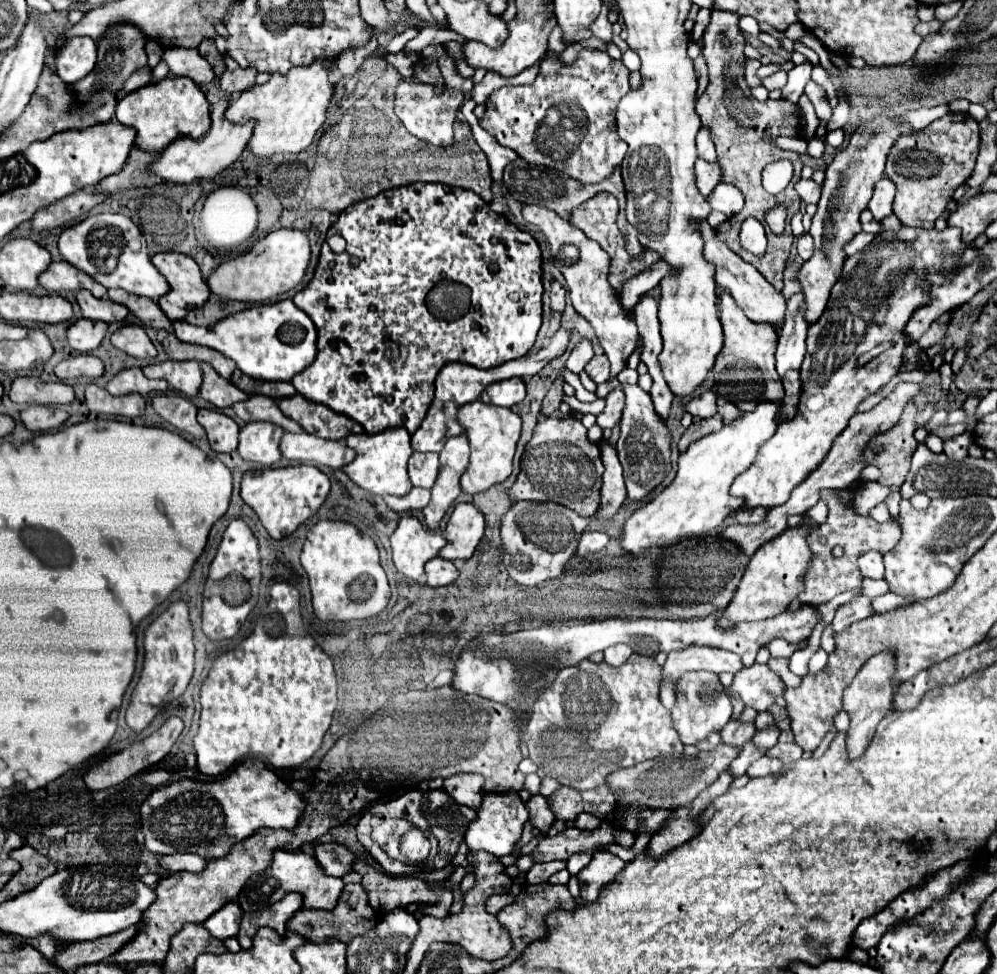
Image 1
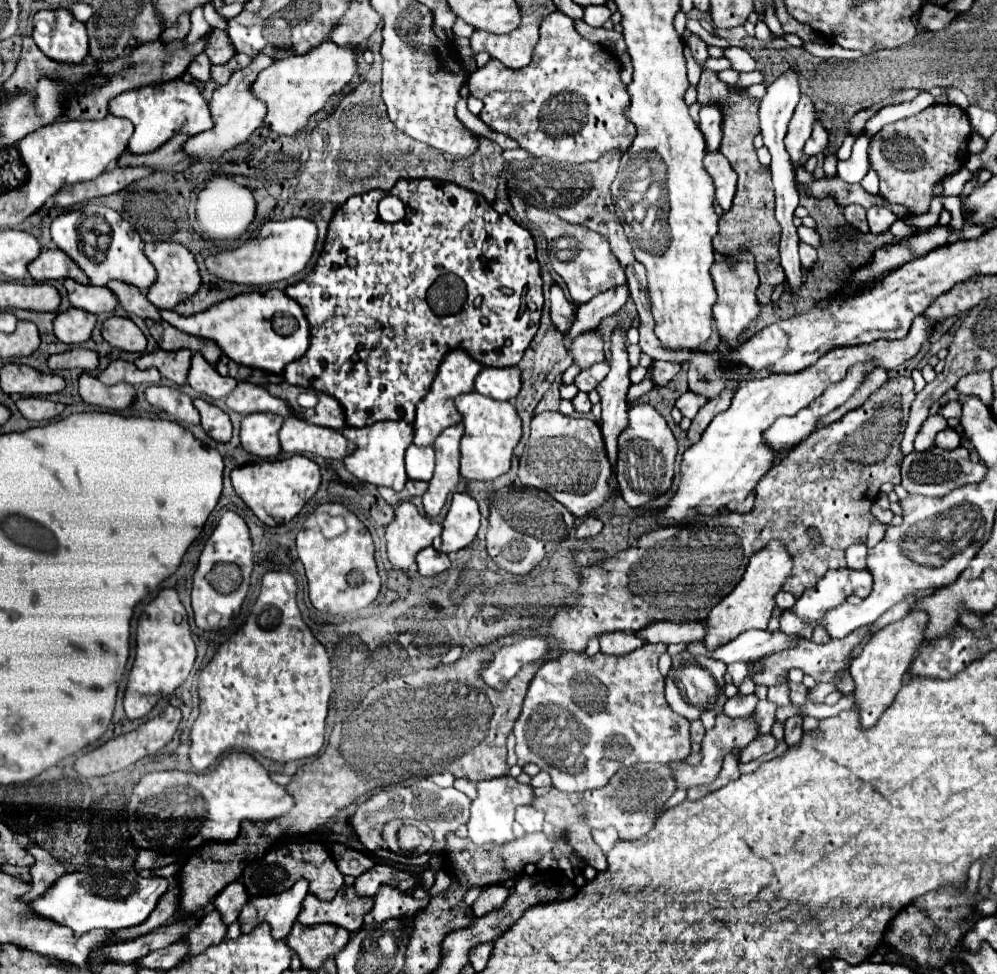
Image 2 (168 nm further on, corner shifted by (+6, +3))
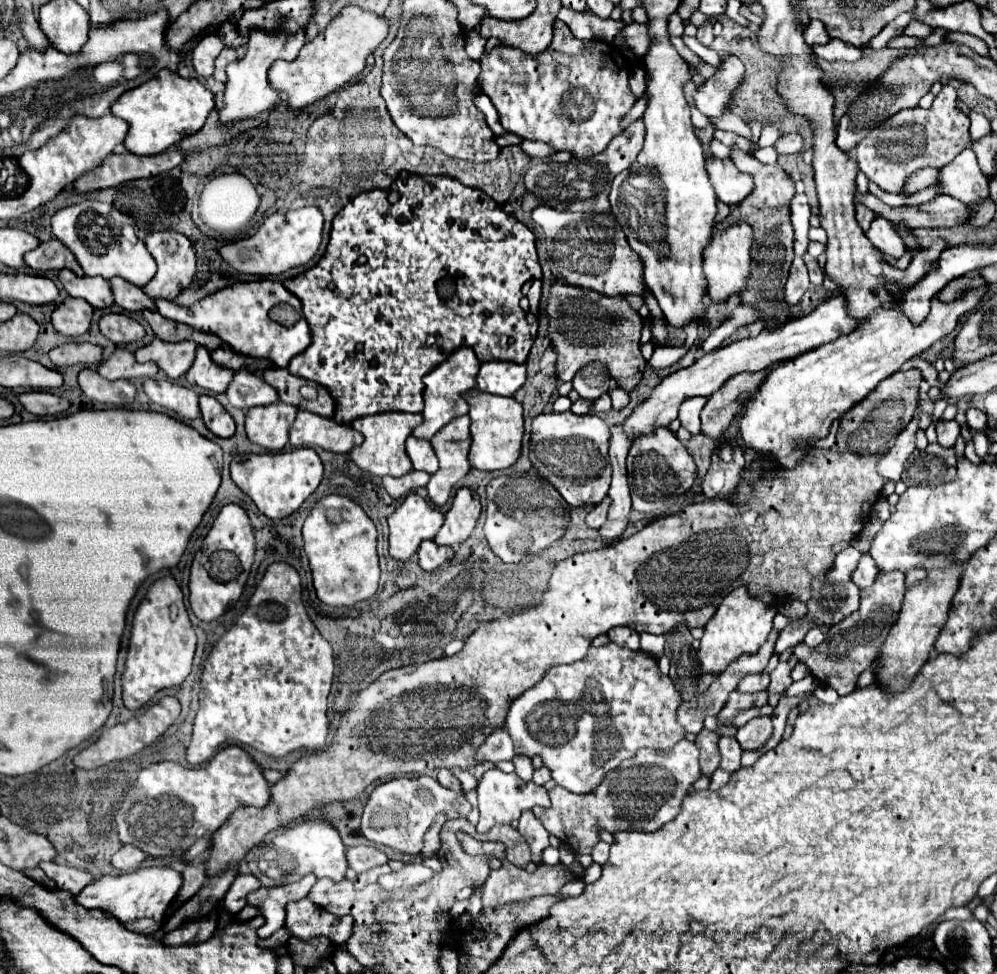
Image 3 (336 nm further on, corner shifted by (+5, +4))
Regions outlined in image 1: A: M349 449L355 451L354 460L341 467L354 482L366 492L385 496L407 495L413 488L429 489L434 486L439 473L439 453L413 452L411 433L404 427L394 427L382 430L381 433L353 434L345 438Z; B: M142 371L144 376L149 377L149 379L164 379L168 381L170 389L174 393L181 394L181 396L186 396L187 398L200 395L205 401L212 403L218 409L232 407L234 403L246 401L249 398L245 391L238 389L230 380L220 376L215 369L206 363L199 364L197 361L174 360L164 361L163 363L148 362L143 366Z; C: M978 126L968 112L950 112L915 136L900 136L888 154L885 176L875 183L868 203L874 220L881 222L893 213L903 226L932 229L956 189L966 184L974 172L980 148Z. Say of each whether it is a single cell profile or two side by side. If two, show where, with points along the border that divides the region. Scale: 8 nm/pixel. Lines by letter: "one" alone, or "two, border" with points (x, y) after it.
A: two, border (413, 452), (406, 465), (409, 481), (413, 487)
B: two, border (201, 364), (202, 381), (198, 391), (199, 394)
C: two, border (884, 176), (887, 176), (896, 188), (892, 201), (893, 212)

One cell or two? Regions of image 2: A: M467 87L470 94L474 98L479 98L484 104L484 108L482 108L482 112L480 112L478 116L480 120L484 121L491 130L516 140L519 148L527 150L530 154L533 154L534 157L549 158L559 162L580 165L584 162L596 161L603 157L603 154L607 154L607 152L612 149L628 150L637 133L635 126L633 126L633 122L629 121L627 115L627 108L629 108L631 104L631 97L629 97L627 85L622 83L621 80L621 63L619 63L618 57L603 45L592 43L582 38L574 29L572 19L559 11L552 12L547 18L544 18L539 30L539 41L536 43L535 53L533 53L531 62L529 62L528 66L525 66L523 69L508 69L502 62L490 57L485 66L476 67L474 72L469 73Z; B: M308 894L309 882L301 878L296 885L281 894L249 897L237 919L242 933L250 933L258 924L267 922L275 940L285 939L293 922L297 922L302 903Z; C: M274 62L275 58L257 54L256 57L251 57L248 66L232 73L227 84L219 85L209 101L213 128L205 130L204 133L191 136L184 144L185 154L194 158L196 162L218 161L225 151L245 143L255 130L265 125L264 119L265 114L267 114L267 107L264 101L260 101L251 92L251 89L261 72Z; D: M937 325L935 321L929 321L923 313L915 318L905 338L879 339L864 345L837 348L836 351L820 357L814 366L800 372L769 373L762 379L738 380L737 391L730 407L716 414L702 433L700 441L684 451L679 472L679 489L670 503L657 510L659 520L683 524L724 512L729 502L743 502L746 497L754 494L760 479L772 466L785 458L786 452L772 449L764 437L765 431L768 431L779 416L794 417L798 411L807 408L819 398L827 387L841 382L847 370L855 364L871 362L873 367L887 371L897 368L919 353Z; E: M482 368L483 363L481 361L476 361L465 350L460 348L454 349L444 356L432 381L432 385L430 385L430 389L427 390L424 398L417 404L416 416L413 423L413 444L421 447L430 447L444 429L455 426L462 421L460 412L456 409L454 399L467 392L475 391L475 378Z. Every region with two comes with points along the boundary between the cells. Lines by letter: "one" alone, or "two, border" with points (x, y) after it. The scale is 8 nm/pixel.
A: one
B: one
C: one
D: one
E: one

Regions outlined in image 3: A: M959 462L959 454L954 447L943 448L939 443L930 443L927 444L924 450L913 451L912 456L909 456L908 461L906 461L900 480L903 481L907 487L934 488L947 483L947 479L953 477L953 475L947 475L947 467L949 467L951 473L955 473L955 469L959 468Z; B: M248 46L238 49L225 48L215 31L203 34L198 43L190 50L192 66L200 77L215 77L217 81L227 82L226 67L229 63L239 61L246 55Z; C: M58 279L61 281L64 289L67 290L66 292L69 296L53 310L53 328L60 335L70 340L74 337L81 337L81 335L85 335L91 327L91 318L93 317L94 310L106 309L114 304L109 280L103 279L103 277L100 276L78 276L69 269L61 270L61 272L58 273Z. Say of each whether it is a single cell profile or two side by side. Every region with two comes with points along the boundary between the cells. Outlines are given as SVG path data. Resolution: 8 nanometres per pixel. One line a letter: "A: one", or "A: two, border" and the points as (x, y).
A: one
B: two, border (224, 47), (214, 59), (212, 75)
C: two, border (69, 296), (86, 300), (94, 309)

